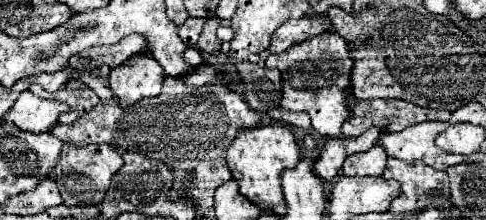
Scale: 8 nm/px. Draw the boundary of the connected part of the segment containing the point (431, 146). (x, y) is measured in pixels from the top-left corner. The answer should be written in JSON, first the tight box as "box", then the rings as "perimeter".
{"box":[375,121,459,171],"perimeter":[[[425,121],[409,129],[403,129],[401,133],[381,133],[375,145],[383,143],[383,149],[389,157],[403,159],[403,161],[421,159],[429,167],[445,171],[447,167],[459,163],[459,157],[449,157],[449,153],[445,153],[435,145],[435,137],[445,129],[447,123]]]}

